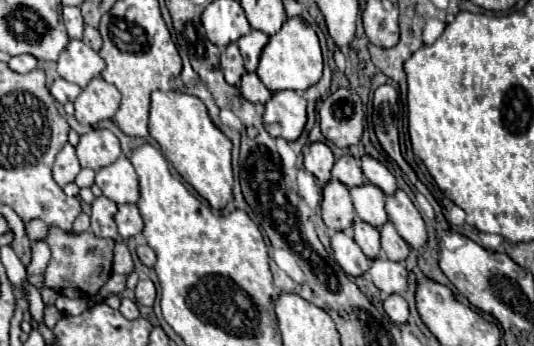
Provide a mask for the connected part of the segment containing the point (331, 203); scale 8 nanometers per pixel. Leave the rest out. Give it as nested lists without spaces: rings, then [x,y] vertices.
[[[332,178],[324,186],[324,200],[322,200],[322,218],[328,228],[332,230],[350,230],[352,222],[356,220],[354,206],[350,200],[348,188],[340,184],[340,180]]]

